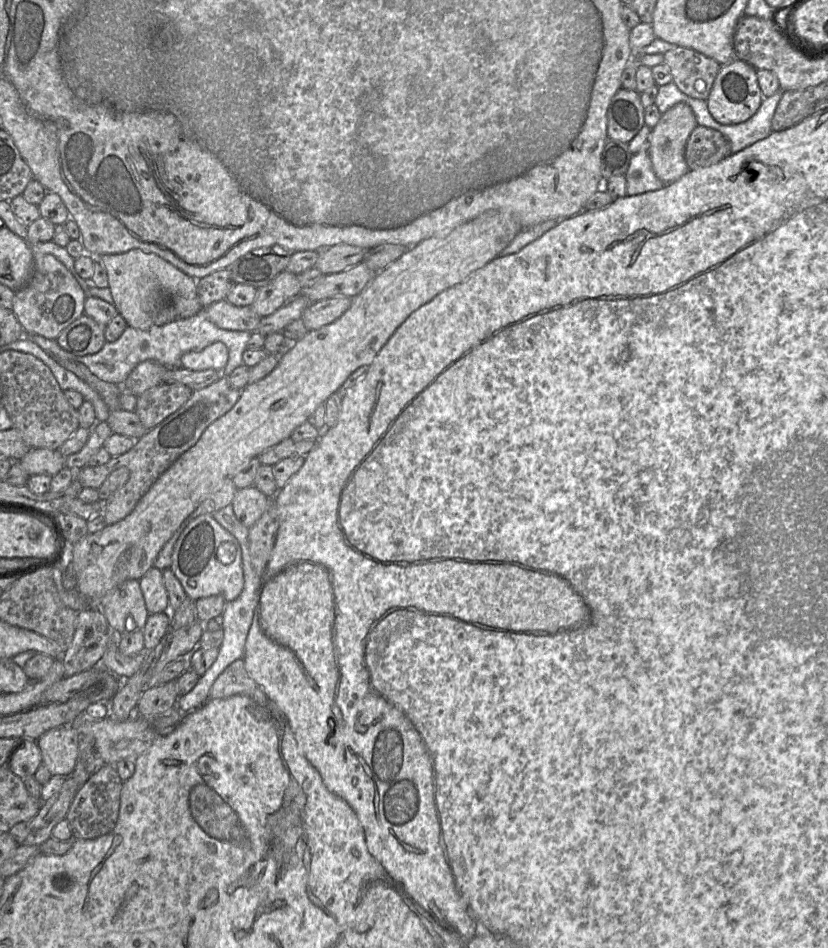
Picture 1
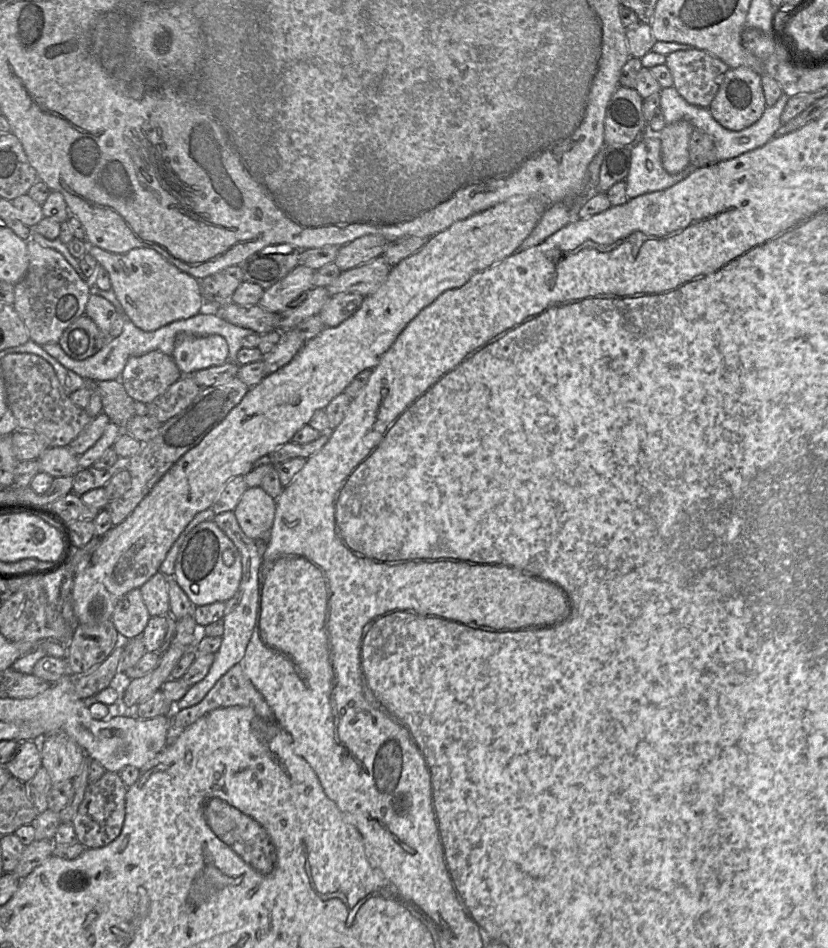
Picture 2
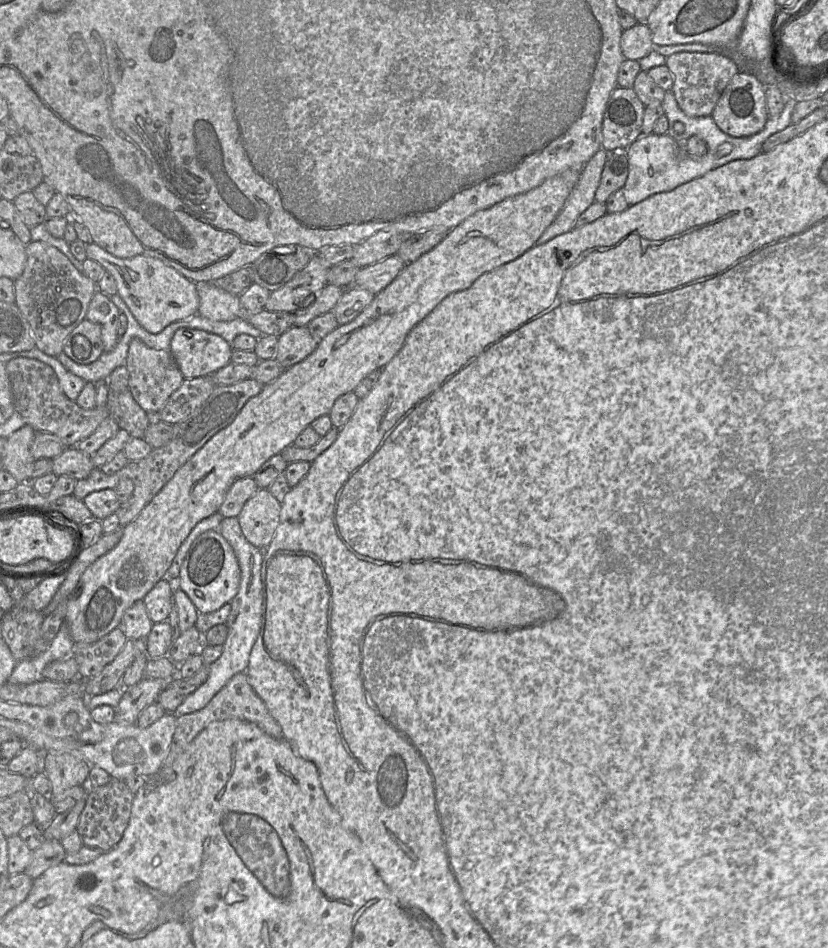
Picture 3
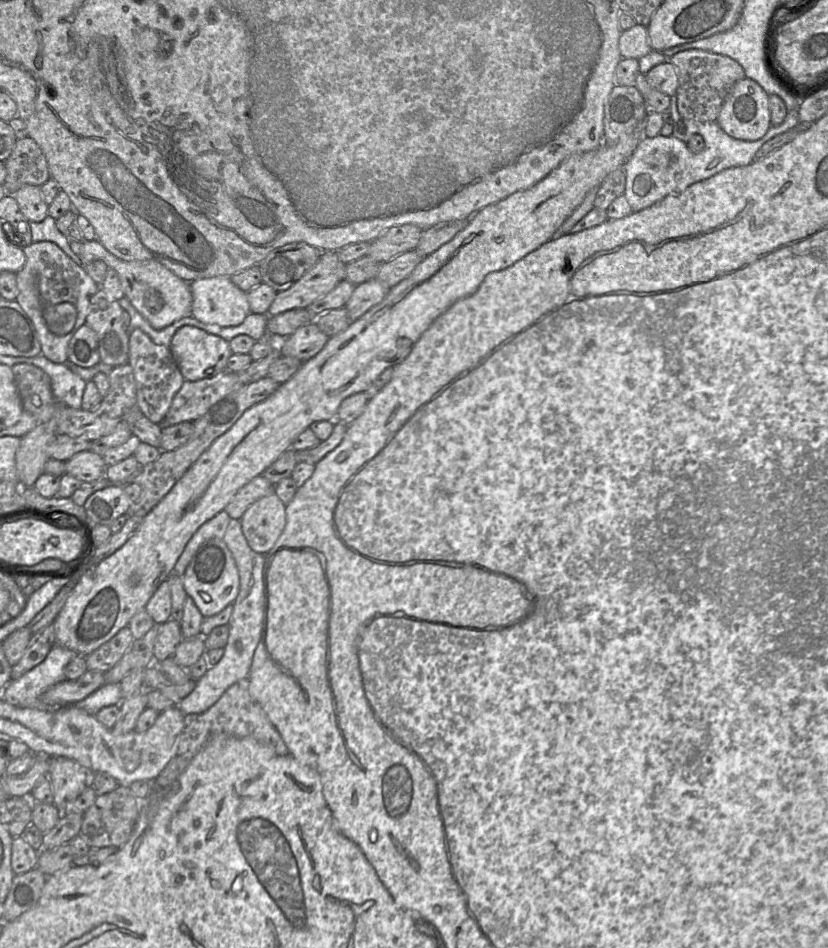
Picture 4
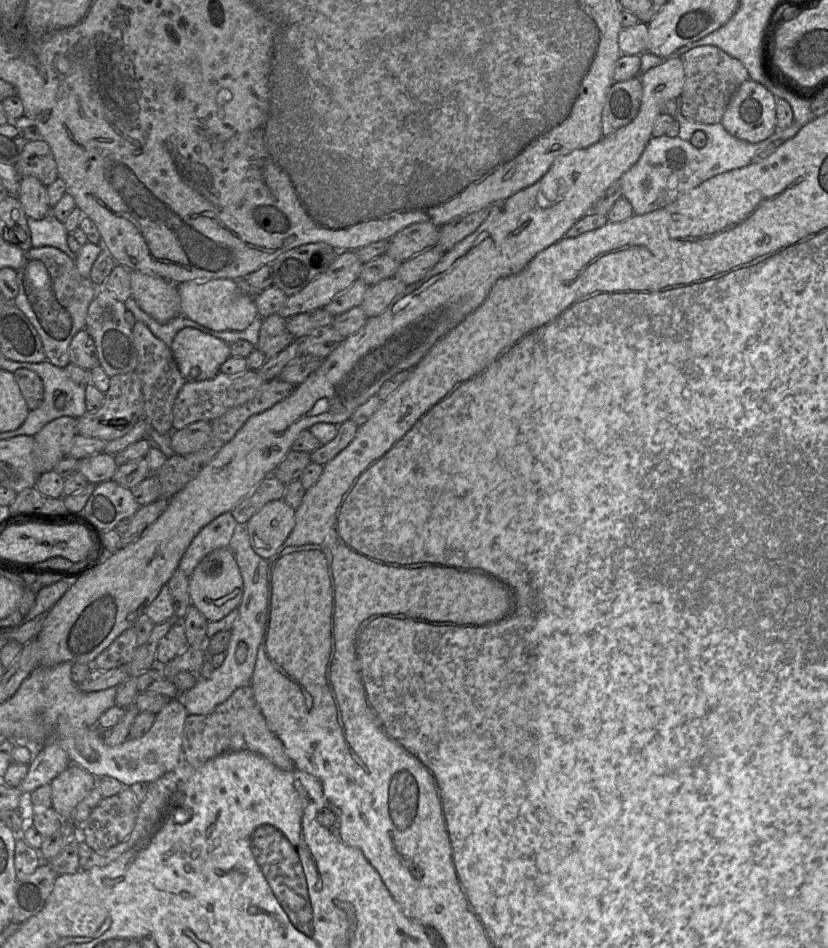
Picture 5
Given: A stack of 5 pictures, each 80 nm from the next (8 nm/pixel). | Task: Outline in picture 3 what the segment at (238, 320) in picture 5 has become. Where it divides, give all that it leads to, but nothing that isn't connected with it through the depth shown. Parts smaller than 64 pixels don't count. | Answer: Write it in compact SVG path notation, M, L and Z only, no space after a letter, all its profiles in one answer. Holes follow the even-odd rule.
M213 282L196 283L199 295L198 315L213 321L231 321L243 316L243 309L239 301L239 296L231 294Z

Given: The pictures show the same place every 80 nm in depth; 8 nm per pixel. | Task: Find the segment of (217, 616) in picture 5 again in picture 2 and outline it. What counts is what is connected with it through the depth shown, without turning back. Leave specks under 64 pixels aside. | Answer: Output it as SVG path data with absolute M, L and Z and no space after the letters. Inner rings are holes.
M214 521L196 525L179 549L173 576L192 604L196 607L228 601L237 592L241 577L241 554L235 544Z

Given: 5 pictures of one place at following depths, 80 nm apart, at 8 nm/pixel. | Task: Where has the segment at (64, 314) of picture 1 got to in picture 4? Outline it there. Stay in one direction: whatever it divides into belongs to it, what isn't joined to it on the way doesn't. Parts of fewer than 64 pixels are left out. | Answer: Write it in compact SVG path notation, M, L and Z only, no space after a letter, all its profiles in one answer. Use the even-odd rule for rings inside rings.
M32 242L23 251L26 260L16 273L16 301L33 322L41 344L41 354L54 363L64 364L68 361L69 341L86 324L90 299L101 287L54 243Z

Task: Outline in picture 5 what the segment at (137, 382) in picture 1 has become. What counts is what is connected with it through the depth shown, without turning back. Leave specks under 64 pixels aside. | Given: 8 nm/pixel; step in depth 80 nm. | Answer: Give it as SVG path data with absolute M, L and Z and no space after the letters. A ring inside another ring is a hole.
M136 321L132 333L138 351L138 363L135 369L142 385L145 417L152 427L161 434L171 434L172 408L178 392L185 383L170 347L157 338L143 323Z

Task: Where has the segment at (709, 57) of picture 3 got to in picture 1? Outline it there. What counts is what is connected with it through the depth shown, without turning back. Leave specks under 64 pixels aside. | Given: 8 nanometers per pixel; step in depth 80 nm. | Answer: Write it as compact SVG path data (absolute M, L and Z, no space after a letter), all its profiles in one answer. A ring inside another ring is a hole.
M677 46L663 55L678 89L691 98L707 101L721 65L687 47Z

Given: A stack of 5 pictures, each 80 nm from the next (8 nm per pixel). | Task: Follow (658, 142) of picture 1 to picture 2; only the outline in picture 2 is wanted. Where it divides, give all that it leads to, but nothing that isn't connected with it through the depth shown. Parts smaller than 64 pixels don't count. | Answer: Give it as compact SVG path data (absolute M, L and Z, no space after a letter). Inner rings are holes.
M687 120L667 124L658 135L663 168L679 174L690 168L689 142L694 127Z

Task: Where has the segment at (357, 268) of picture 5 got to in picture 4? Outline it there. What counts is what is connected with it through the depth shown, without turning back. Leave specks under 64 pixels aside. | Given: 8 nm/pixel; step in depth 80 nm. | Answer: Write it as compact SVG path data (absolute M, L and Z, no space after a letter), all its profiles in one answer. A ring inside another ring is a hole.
M336 251L321 252L316 264L294 285L277 292L267 315L274 316L292 309L307 308L332 291L345 280L345 276L346 264L340 261Z

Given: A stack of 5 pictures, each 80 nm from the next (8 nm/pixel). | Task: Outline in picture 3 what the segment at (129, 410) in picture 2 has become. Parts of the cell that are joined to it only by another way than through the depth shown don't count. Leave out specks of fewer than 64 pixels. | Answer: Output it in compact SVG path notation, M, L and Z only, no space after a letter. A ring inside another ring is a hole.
M108 388L106 407L109 417L120 429L127 431L131 437L143 439L150 420L138 403L132 397L130 390L113 393Z

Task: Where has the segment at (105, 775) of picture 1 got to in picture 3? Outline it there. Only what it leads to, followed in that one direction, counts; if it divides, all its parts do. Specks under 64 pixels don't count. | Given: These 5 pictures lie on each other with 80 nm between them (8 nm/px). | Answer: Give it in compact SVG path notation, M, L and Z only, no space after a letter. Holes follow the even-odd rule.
M111 777L103 786L88 788L85 807L79 817L77 831L83 845L104 852L114 848L122 839L130 820L134 794L124 780Z

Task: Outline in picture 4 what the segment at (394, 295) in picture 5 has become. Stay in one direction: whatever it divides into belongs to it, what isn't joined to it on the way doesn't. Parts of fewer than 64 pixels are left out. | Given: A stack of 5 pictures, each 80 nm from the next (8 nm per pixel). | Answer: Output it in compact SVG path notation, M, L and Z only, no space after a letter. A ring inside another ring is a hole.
M371 279L355 286L349 301L344 306L351 319L351 324L378 305L391 288L377 279Z

